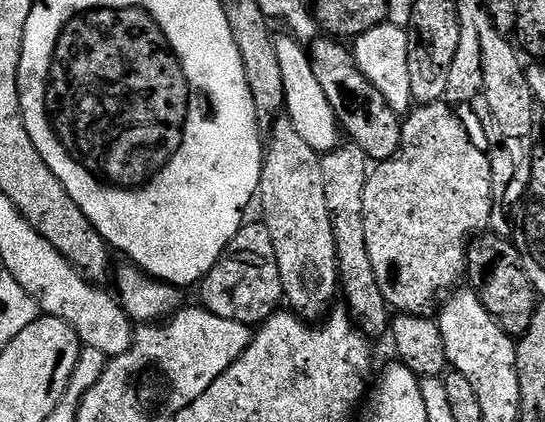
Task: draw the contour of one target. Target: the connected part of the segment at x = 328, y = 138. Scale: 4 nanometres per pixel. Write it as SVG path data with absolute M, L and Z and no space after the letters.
M285 33L282 39L276 40L277 56L279 57L279 69L283 73L283 89L285 90L284 114L295 125L299 137L311 145L318 153L333 151L339 145L339 124L337 115L333 112L333 106L327 101L327 93L319 85L315 77L315 69L311 69L309 52L292 34Z

